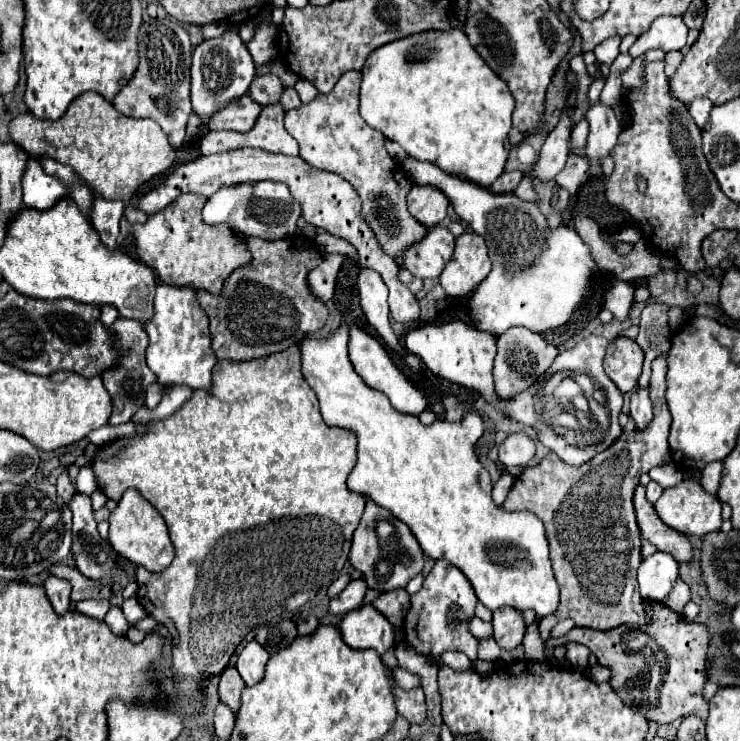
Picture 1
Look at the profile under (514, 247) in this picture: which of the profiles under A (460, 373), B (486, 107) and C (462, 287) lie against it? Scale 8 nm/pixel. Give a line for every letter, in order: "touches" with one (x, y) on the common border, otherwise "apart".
A: touches (485, 331)
B: touches (448, 172)
C: touches (489, 258)

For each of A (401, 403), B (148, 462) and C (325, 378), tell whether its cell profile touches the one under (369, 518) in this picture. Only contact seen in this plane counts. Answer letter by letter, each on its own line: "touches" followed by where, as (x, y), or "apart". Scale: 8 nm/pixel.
A: apart
B: touches (356, 528)
C: touches (399, 520)

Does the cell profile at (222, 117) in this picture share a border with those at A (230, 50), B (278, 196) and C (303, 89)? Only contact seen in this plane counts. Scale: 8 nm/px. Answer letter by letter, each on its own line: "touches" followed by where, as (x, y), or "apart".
A: touches (224, 106)
B: apart
C: apart

